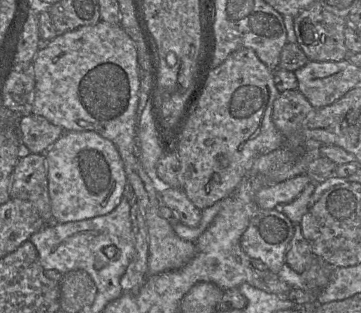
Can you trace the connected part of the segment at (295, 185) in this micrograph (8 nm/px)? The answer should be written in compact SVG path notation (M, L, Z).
M307 174L297 175L283 182L267 184L255 194L259 210L280 209L281 205L293 201L312 182Z

